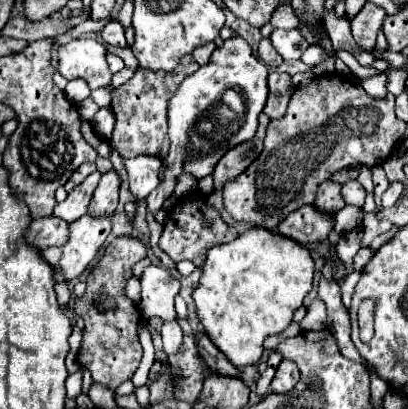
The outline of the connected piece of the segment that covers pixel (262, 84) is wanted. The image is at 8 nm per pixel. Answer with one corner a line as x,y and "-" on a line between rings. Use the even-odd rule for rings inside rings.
231,37
231,39
227,39
223,43
221,49
213,51
213,55
211,55
211,59
209,59
209,63
205,67
199,67
193,75
189,75
179,85
179,91
175,91
175,95
169,99
169,107
167,107
167,123
169,123
169,139
171,139
169,153
163,159
163,165
167,167
167,171
161,175
161,183
155,187
155,191
151,191
151,195
147,197
147,209
151,213
157,213
159,209
163,209
163,203
165,203
167,197
173,195
173,189
175,189
177,179
179,179
181,173
189,173
197,181
207,177
207,175
211,175
218,161
229,148
233,148
235,145
243,143
243,141
249,141
255,135
257,117
261,115
261,111
265,107
265,101
267,101
267,93
269,93
267,75
269,75
269,67
257,59
253,51
251,51
251,45
243,37
-
227,89
235,89
235,91
239,91
243,95
243,101
245,101
243,129
239,129
233,137
230,137
211,153
207,153
203,157
201,155
189,157
185,153
185,149
191,143
189,133
191,133
195,121
201,117
201,113
205,113
205,109
209,109
211,105
219,103
219,97
223,97
223,93

